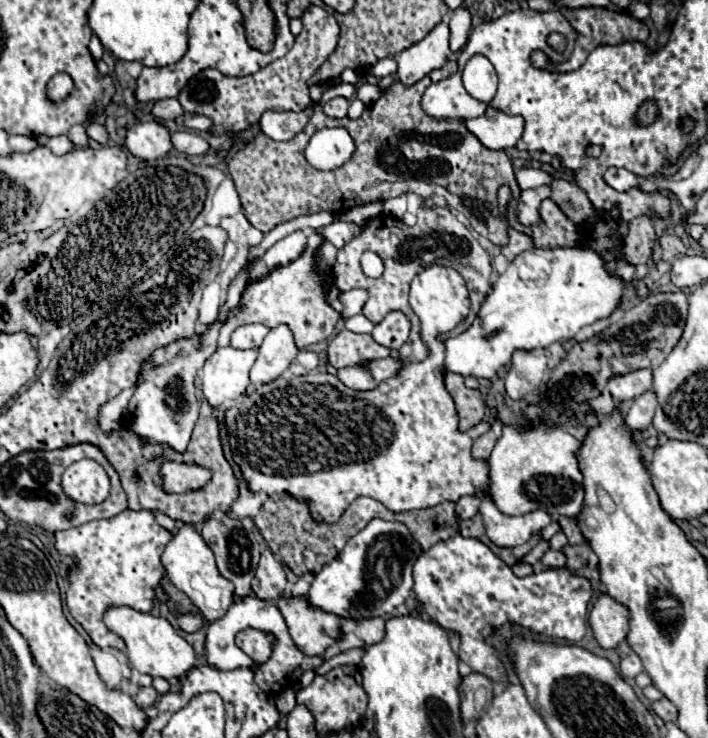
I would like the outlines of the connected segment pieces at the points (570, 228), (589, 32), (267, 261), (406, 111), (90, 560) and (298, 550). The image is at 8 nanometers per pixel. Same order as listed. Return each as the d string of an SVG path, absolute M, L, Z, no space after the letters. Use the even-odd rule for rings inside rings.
M544 200L540 204L540 224L524 226L516 220L516 216L512 216L512 228L532 236L536 248L558 248L578 244L576 226L562 214L562 210L552 200Z
M564 6L560 8L560 12L578 30L578 42L575 44L570 60L566 60L563 63L552 63L542 51L533 51L531 54L531 62L537 68L552 72L570 72L580 68L586 61L588 54L598 44L620 44L620 42L628 42L628 40L646 42L646 38L650 36L648 26L644 22L636 20L634 16L630 16L628 12L614 12L614 10L608 10L608 8L564 8Z
M302 230L288 234L286 238L278 240L270 250L266 250L266 254L254 264L254 268L250 270L248 282L252 280L262 280L264 276L268 276L268 272L272 272L278 266L290 264L292 260L296 260L306 248L306 234Z
M450 60L446 66L432 70L410 88L402 86L400 80L394 80L384 96L370 104L356 120L350 120L348 116L332 120L321 106L316 106L302 134L290 142L274 142L266 134L258 134L228 162L228 170L236 184L248 222L262 232L270 232L276 224L304 214L316 214L322 210L342 214L358 204L388 200L400 196L402 192L416 192L424 200L432 194L444 196L448 206L464 214L480 236L486 236L496 246L508 244L508 226L498 220L496 192L502 184L508 184L514 190L514 198L520 196L522 190L516 184L512 160L504 150L484 148L480 140L468 132L464 122L430 118L420 106L424 90L432 82L452 76L456 68L456 62ZM325 127L346 128L356 142L354 156L340 170L316 170L304 156L311 136ZM486 166L494 166L496 180L486 178Z
M126 510L108 520L92 520L82 526L76 526L76 528L56 532L56 550L60 554L76 558L76 566L70 568L70 586L66 592L66 606L70 610L72 618L90 634L94 644L98 644L100 648L112 646L112 648L124 650L124 642L104 626L102 614L106 608L112 608L112 606L130 606L140 612L152 610L154 586L160 584L162 576L166 574L164 566L160 564L160 556L162 556L166 544L170 542L170 538L172 538L172 534L166 528L156 524L152 510L138 510L138 512Z
M292 496L268 498L266 504L262 506L260 514L254 518L254 522L260 528L262 536L266 538L270 550L276 556L280 556L282 562L294 570L296 576L302 576L306 572L318 572L324 564L328 564L336 556L338 546L342 548L346 544L346 540L350 538L348 530L344 530L344 526L314 524L314 520L308 512L308 506Z

